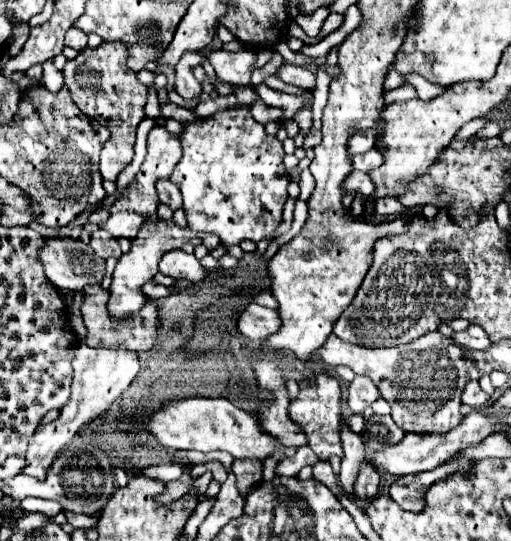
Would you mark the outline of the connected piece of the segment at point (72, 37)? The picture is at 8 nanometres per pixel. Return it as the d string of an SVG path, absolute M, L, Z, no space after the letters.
M69 28L69 32L67 32L67 36L65 36L65 46L71 46L71 48L75 48L75 50L81 50L81 48L85 48L87 46L87 34L85 32L81 32L79 28Z

